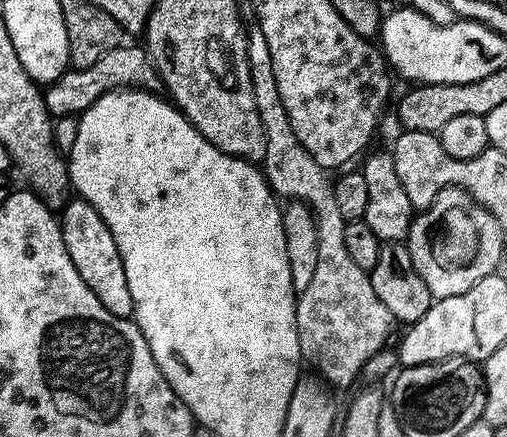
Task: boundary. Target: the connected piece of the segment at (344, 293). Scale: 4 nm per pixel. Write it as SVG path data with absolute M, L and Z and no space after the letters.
M257 26L246 29L247 37L247 61L249 62L249 74L253 78L253 98L257 98L257 114L261 114L261 126L265 126L265 158L261 161L261 172L266 183L271 185L272 193L276 197L291 196L296 201L302 202L311 209L315 225L317 226L317 267L309 286L305 286L303 292L298 293L295 302L295 333L299 339L299 354L304 361L307 360L316 368L314 371L328 385L334 386L339 380L352 385L362 373L365 362L373 358L375 352L388 347L387 339L391 336L393 321L389 310L377 298L373 290L373 282L368 272L356 266L353 258L345 250L345 226L347 221L341 218L341 210L337 210L337 198L332 181L327 181L328 173L314 158L297 142L297 134L293 134L293 126L289 122L289 114L285 114L285 102L281 102L281 90L277 90L277 74L273 74L273 58L269 54L267 45L267 33Z

